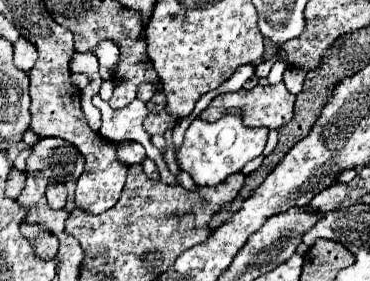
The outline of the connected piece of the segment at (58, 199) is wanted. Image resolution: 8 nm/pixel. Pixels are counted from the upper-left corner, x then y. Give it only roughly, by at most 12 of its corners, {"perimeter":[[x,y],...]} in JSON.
{"perimeter":[[64,183],[48,185],[52,209],[62,209],[68,199]]}

